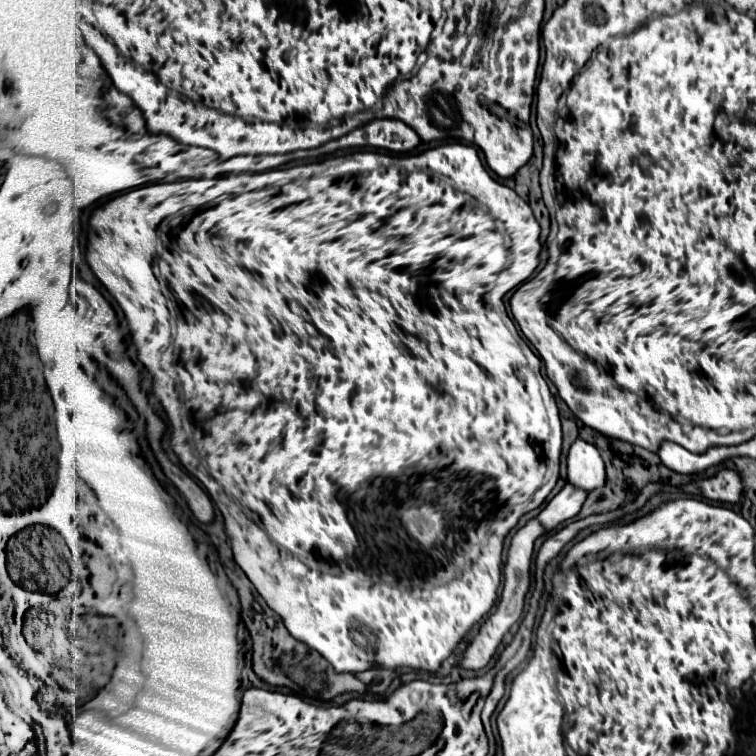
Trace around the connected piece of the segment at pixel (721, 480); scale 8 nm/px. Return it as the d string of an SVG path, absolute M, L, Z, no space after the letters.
M722 469L714 477L696 481L702 495L710 501L720 503L738 503L742 497L742 479L732 469Z

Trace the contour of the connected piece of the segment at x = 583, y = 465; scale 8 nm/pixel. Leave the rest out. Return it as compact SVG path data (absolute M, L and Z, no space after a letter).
M576 439L568 451L568 481L576 487L592 491L602 487L604 479L604 461L598 449L582 439Z

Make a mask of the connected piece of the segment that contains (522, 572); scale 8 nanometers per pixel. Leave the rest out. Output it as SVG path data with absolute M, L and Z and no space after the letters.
M534 517L530 519L522 529L518 529L512 539L510 539L510 547L508 547L508 555L502 567L502 575L504 575L504 583L502 583L502 593L498 599L498 605L492 609L492 613L482 621L482 625L478 627L476 637L472 637L472 641L466 645L466 649L458 655L458 665L462 669L482 669L488 665L488 661L492 659L492 655L496 653L502 637L508 633L508 629L520 621L522 611L524 611L524 599L532 581L530 575L530 565L532 565L532 551L534 551L534 541L544 533L542 523Z

